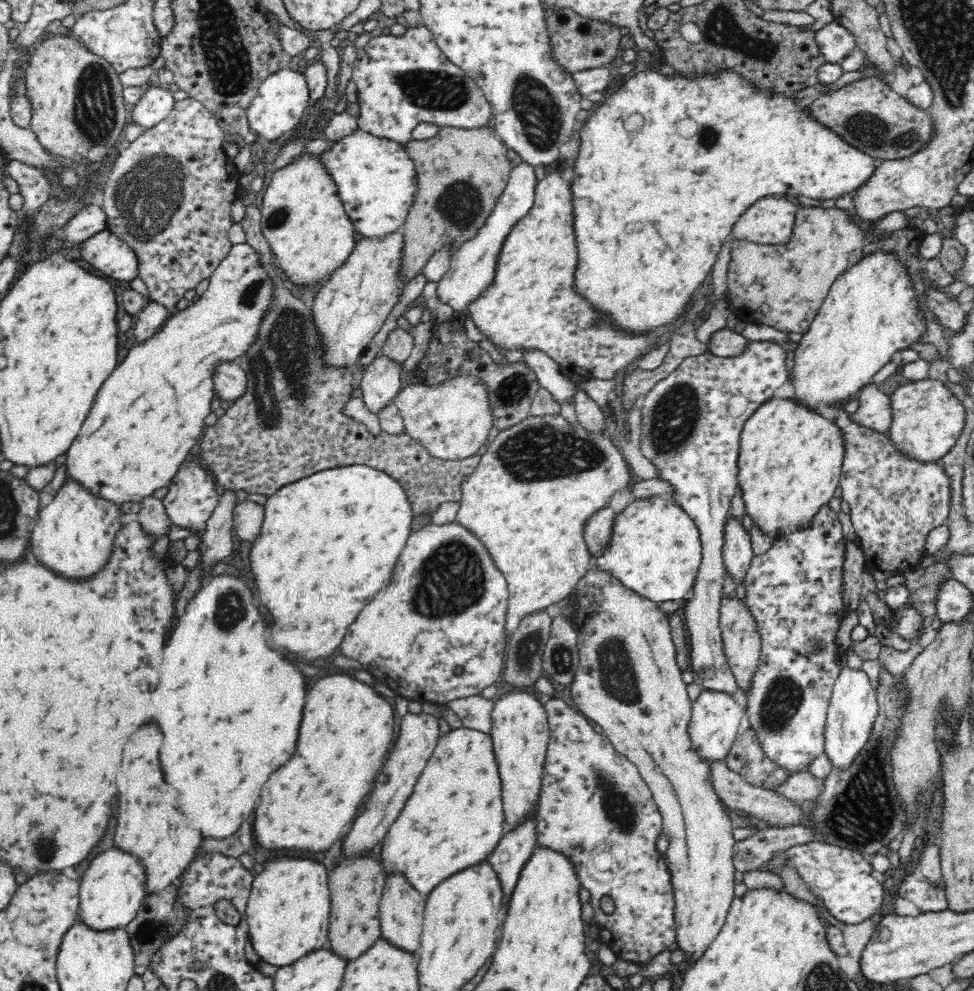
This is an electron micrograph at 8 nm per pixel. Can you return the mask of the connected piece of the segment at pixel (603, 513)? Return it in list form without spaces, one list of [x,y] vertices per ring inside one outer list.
[[[616,496],[614,504],[610,504],[610,506],[602,508],[600,512],[596,512],[594,520],[588,520],[587,530],[584,532],[584,539],[586,539],[586,544],[593,558],[604,556],[606,548],[612,542],[616,514],[620,514],[629,504],[630,498],[628,496]]]

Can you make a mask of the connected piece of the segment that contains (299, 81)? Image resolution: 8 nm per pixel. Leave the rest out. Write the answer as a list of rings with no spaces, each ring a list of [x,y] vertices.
[[[283,66],[259,84],[256,98],[252,99],[248,107],[247,119],[250,128],[260,135],[261,140],[272,141],[288,135],[288,132],[295,133],[308,106],[310,106],[310,89],[305,75]]]

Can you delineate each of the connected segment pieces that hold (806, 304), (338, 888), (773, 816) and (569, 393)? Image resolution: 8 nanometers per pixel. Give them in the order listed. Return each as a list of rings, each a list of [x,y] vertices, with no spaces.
[[[803,207],[796,212],[792,236],[786,244],[760,246],[746,239],[734,240],[731,248],[731,261],[727,270],[730,301],[732,311],[746,322],[753,321],[772,326],[788,334],[804,334],[808,332],[811,322],[819,311],[830,286],[836,278],[856,261],[859,261],[864,252],[866,236],[856,222],[850,210],[842,208],[815,208]]]
[[[344,856],[330,872],[329,889],[331,911],[329,920],[328,945],[332,951],[348,960],[358,958],[370,945],[381,937],[379,904],[383,896],[386,870],[381,862],[372,856]]]
[[[725,760],[712,761],[711,768],[712,783],[714,783],[714,788],[720,800],[723,801],[727,808],[742,815],[753,816],[754,819],[760,820],[762,824],[766,824],[768,828],[792,828],[792,826],[802,824],[802,820],[806,816],[804,803],[790,800],[776,791],[772,792],[768,789],[752,786],[741,775],[730,771]]]
[[[522,349],[524,362],[536,373],[538,382],[554,395],[560,404],[574,404],[576,387],[568,382],[563,372],[560,372],[559,364],[552,360],[544,351],[538,349]]]

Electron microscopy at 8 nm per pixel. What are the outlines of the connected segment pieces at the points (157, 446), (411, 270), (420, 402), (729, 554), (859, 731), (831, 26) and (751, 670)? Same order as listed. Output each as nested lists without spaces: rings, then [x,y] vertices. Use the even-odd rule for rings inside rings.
[[[248,241],[232,245],[228,254],[220,261],[216,270],[211,274],[208,290],[200,295],[200,299],[197,302],[190,302],[184,310],[174,310],[164,323],[164,326],[161,326],[150,338],[137,342],[132,346],[122,363],[104,380],[100,390],[96,392],[92,408],[90,408],[90,412],[88,412],[78,436],[65,453],[66,476],[79,480],[80,483],[84,484],[84,487],[92,489],[92,492],[96,495],[113,500],[120,507],[124,504],[124,501],[139,502],[141,498],[152,495],[158,488],[167,486],[167,482],[172,480],[172,477],[176,474],[180,465],[188,458],[190,452],[197,449],[199,440],[203,436],[203,431],[206,427],[204,418],[212,414],[212,402],[216,398],[214,384],[216,368],[219,368],[220,364],[238,363],[256,344],[256,340],[259,339],[260,324],[262,324],[264,316],[271,311],[272,304],[275,304],[276,292],[280,290],[280,284],[289,282],[288,278],[288,276],[284,275],[284,269],[275,264],[275,256],[272,256],[272,260],[264,261],[260,253]]]
[[[441,127],[440,130],[426,140],[410,140],[404,144],[404,150],[408,153],[410,160],[414,162],[417,182],[416,192],[412,206],[408,210],[408,216],[402,226],[404,232],[404,273],[409,281],[422,274],[423,266],[428,259],[444,243],[450,243],[452,250],[459,247],[460,243],[470,240],[479,228],[484,225],[488,212],[492,212],[494,202],[498,200],[502,190],[508,183],[510,172],[510,160],[506,156],[506,146],[502,139],[496,136],[492,128],[460,128]]]
[[[454,375],[436,384],[419,380],[398,392],[392,401],[404,421],[405,432],[441,459],[462,460],[475,455],[495,428],[488,383],[474,375]]]
[[[729,514],[726,517],[723,532],[723,563],[734,582],[739,585],[745,581],[745,576],[754,556],[750,534],[744,528],[742,517]]]
[[[842,668],[833,687],[827,708],[824,751],[834,768],[848,768],[861,748],[868,742],[872,725],[878,714],[876,690],[864,670]]]
[[[835,20],[816,32],[820,51],[827,63],[842,63],[844,58],[857,50],[856,35]]]
[[[726,595],[721,600],[719,608],[719,628],[723,639],[723,650],[727,657],[730,669],[736,677],[736,682],[741,693],[750,692],[752,689],[752,678],[761,664],[762,636],[758,619],[752,615],[751,608],[745,599],[740,600],[736,596]]]

